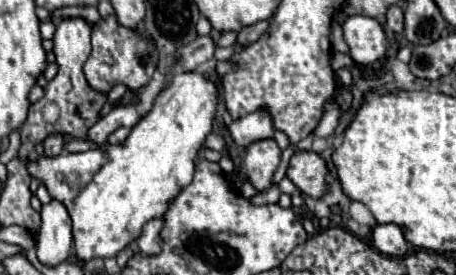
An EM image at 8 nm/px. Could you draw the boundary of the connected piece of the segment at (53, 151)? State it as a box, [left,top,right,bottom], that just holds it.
[43,135,65,157]

